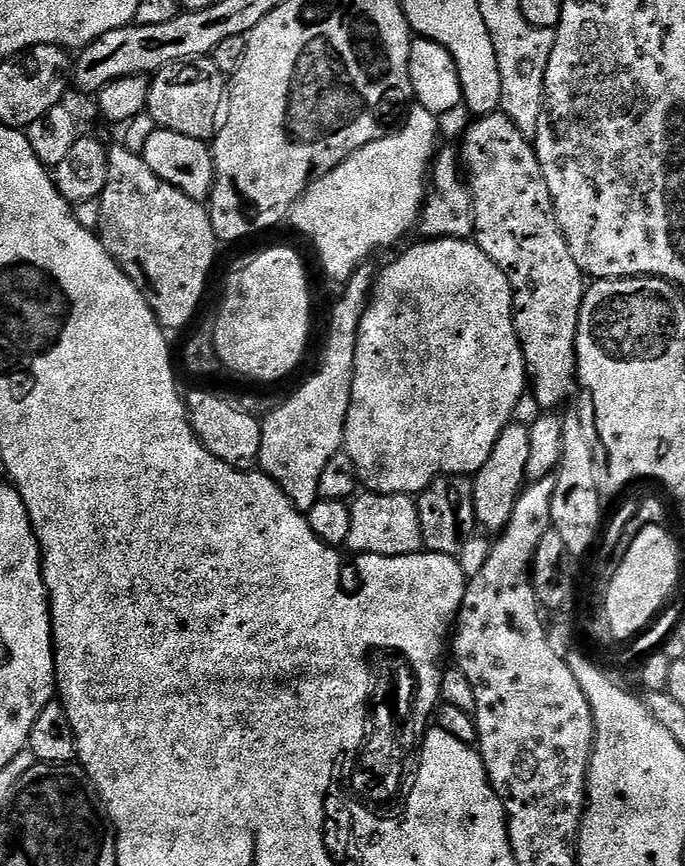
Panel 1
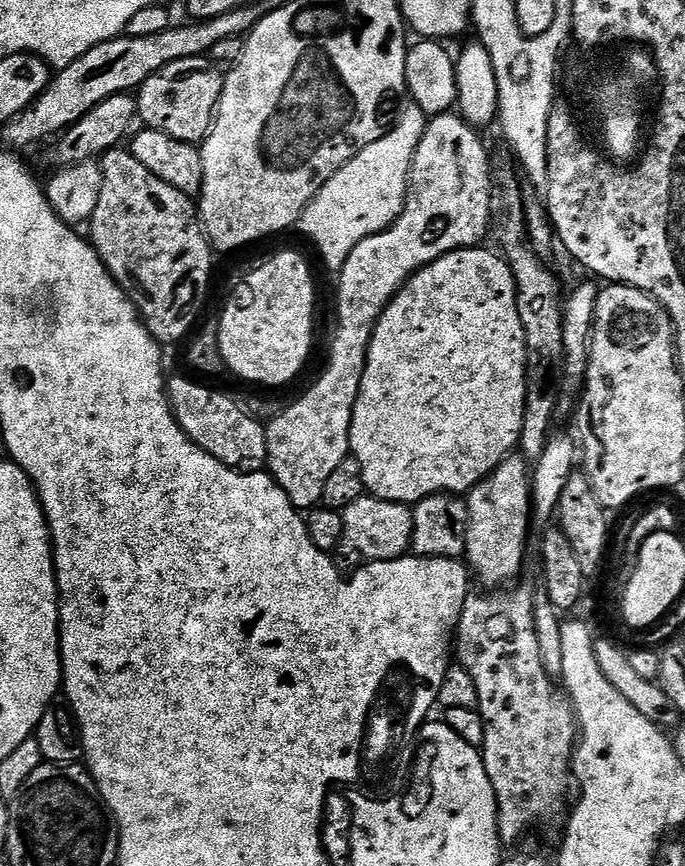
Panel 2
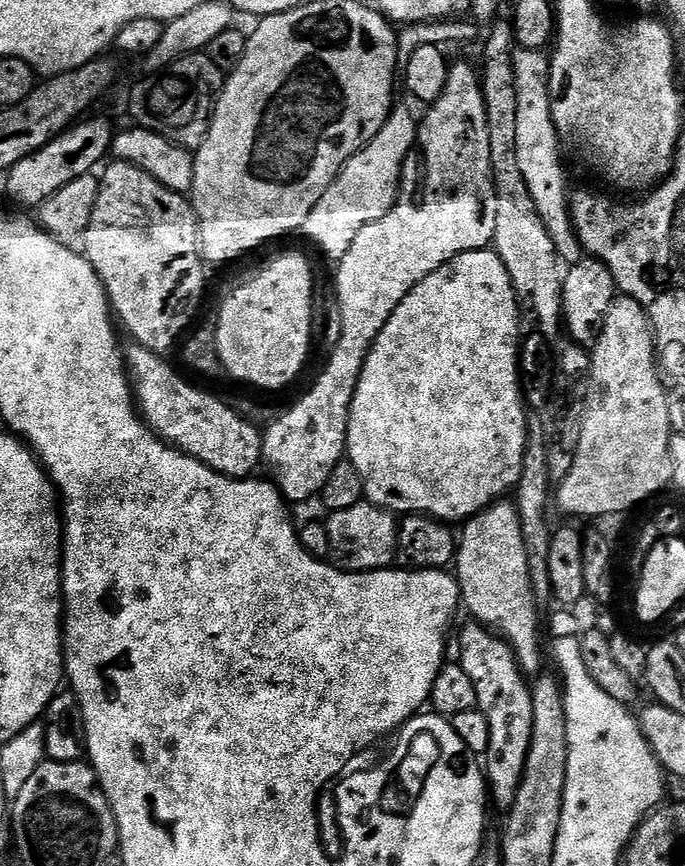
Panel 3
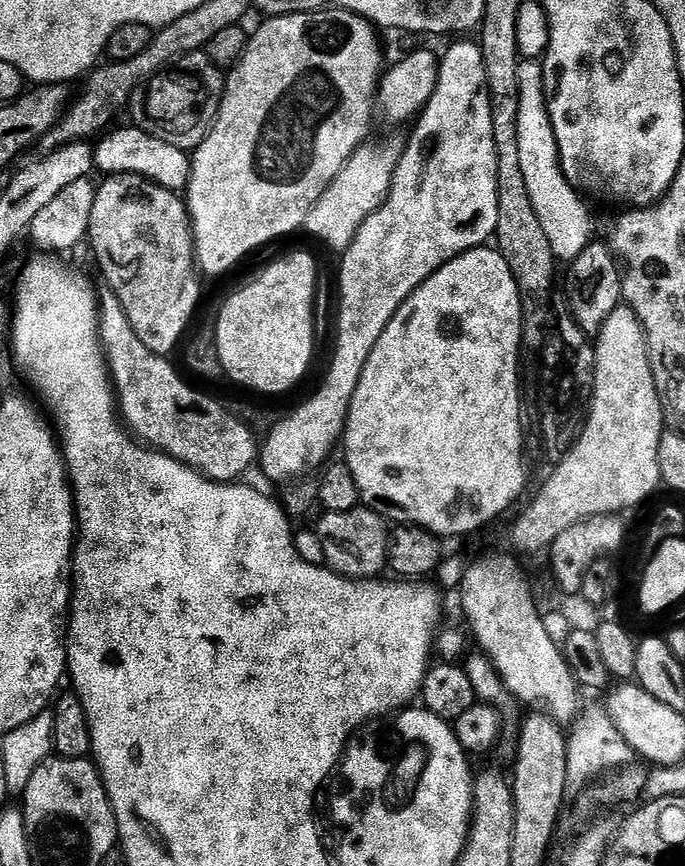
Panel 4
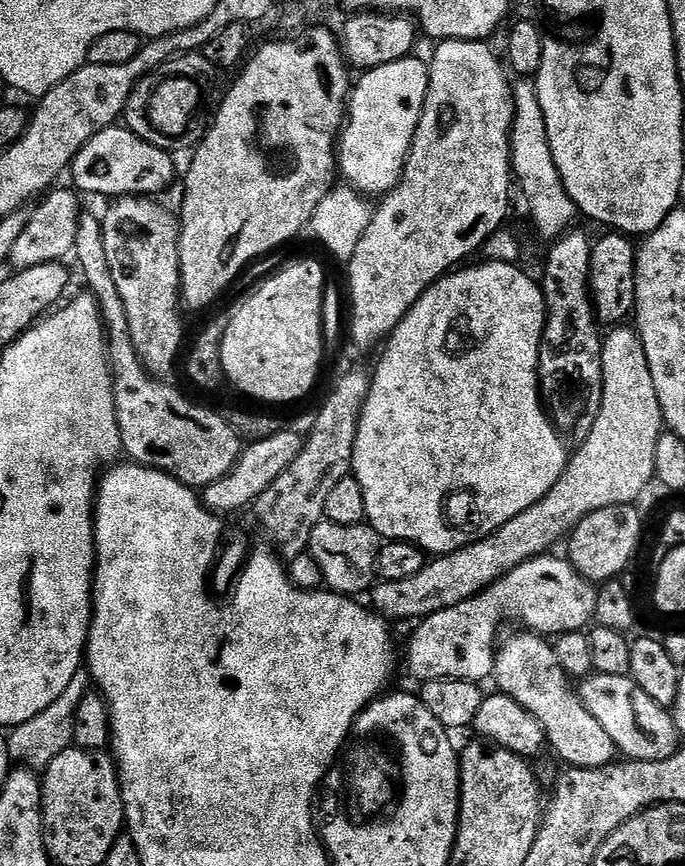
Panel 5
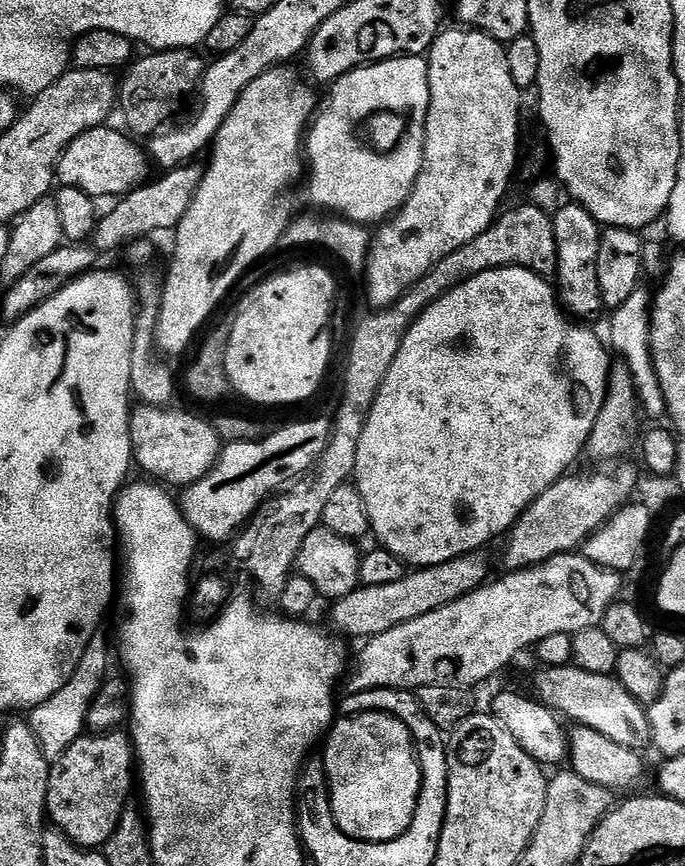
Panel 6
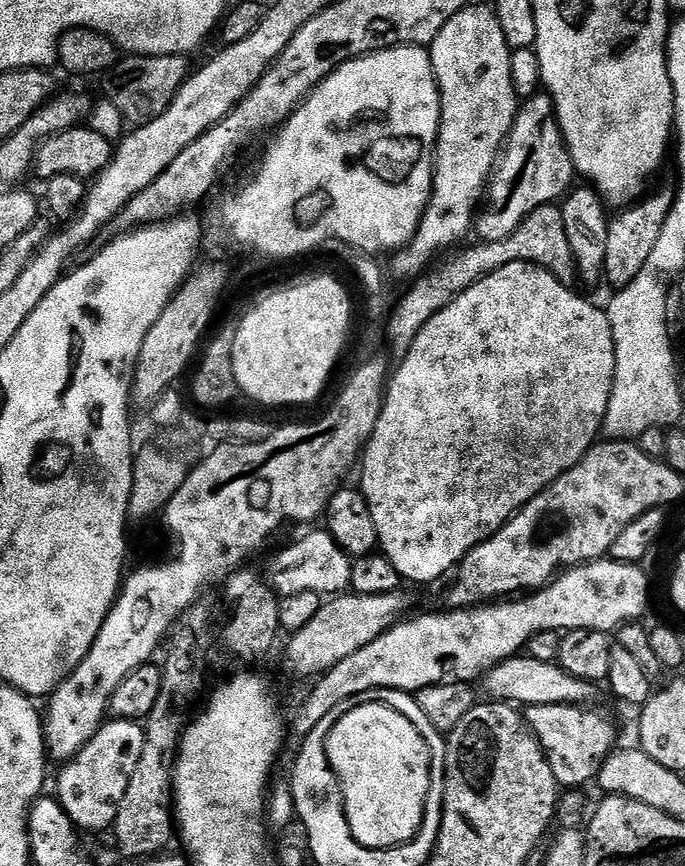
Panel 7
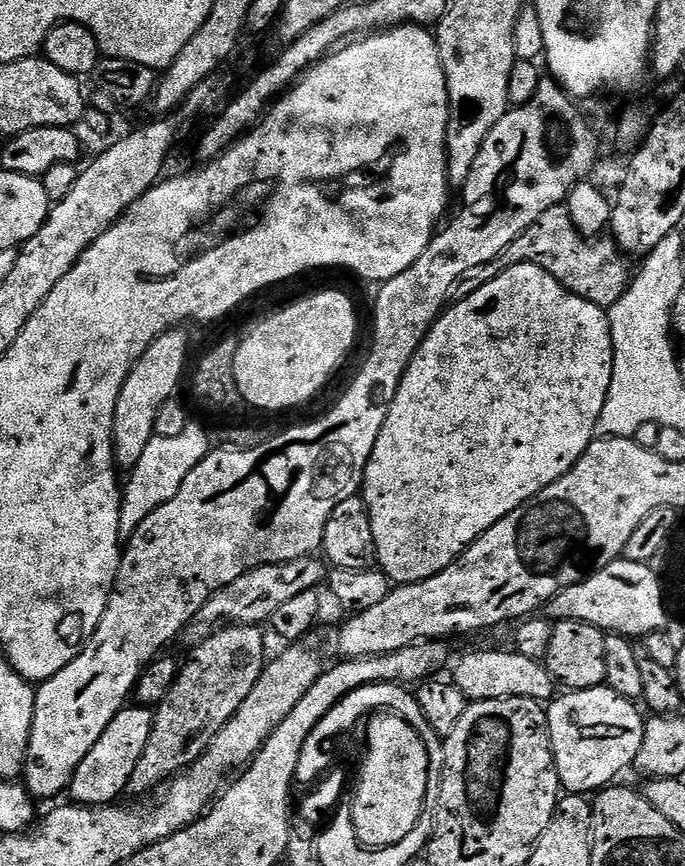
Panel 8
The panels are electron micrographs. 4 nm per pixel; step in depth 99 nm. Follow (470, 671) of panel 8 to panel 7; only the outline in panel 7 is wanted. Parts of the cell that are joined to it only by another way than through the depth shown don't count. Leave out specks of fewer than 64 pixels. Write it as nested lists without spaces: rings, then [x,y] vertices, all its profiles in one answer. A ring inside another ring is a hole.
[[[517,654],[501,664],[496,664],[482,677],[485,697],[496,702],[511,702],[516,706],[550,706],[551,704],[589,703],[593,685],[586,680],[574,678],[574,674],[566,674],[559,663],[536,661],[529,654]]]

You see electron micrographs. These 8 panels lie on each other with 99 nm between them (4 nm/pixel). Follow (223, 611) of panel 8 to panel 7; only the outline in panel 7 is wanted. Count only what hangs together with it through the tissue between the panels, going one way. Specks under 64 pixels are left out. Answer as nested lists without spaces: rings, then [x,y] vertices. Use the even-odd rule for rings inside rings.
[[[327,530],[308,532],[301,540],[284,548],[268,564],[267,583],[277,597],[289,596],[302,590],[317,592],[322,598],[331,598],[349,591],[352,560],[334,542]]]

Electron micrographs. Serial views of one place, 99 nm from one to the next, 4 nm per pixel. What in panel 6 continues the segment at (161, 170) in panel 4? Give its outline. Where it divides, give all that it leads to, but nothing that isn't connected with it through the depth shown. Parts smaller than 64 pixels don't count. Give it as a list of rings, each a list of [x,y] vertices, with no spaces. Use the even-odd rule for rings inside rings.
[[[108,127],[95,128],[70,142],[70,146],[56,163],[56,179],[63,187],[86,190],[86,194],[93,198],[101,198],[100,196],[123,198],[149,179],[150,160],[145,149],[143,152],[131,135],[123,131],[115,132]]]

